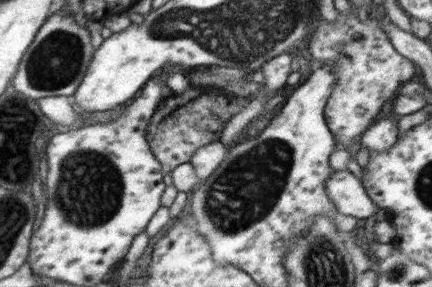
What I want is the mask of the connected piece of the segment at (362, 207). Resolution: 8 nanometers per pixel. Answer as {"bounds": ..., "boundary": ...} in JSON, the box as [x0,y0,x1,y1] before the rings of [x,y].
{"bounds":[327,171,379,220],"boundary":[[[337,171],[327,180],[327,194],[337,211],[357,220],[376,216],[379,208],[365,192],[361,180],[347,171]]]}

